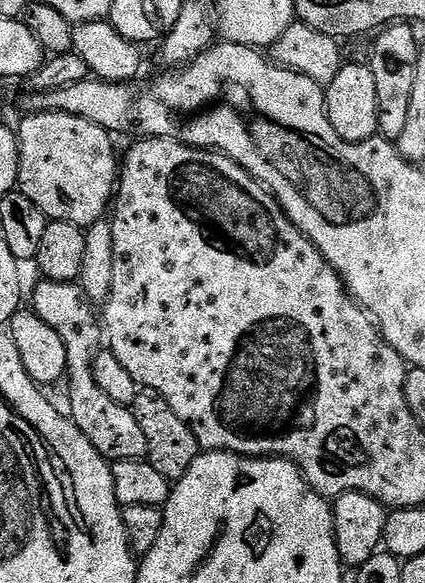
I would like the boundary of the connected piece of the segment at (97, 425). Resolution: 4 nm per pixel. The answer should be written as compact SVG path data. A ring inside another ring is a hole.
M45 278L39 281L34 288L32 310L44 318L44 322L48 322L56 334L60 334L64 350L68 350L66 376L70 380L70 419L108 462L143 459L148 450L148 441L140 431L140 422L136 422L133 411L127 405L112 402L112 398L100 390L94 377L92 365L104 344L104 328L99 313L98 316L94 313L95 305L86 299L77 283L56 282Z

